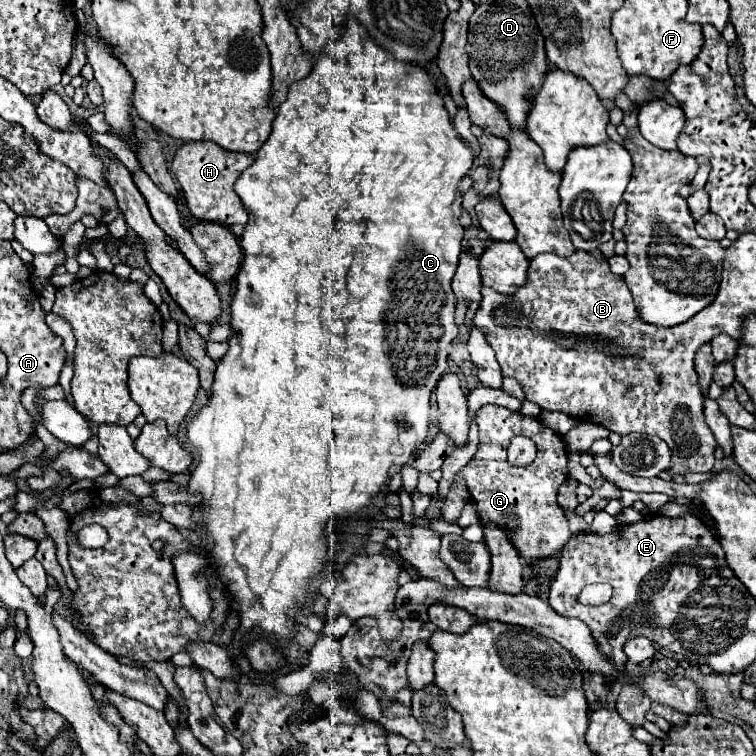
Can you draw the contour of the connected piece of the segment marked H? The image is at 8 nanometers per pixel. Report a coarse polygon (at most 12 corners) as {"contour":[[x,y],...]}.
{"contour":[[186,142],[170,170],[204,222],[246,224],[234,192],[254,162],[214,142]]}

